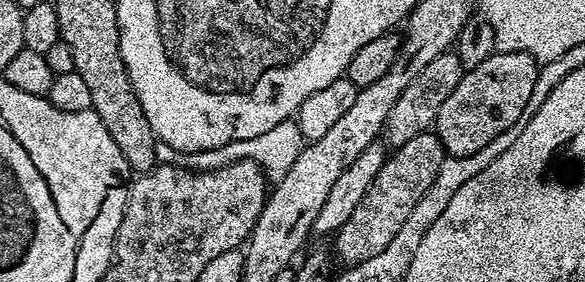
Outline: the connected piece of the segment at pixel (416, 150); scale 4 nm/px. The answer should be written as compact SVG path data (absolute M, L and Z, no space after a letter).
M432 131L414 135L414 139L395 146L389 152L382 171L378 171L378 175L374 175L374 183L370 183L370 191L362 195L362 203L358 203L350 219L346 219L334 235L336 253L345 261L345 266L360 265L386 251L390 239L402 231L402 223L406 223L410 211L414 211L414 203L430 191L430 183L434 183L434 175L438 175L438 167L442 167L445 156L442 143Z

